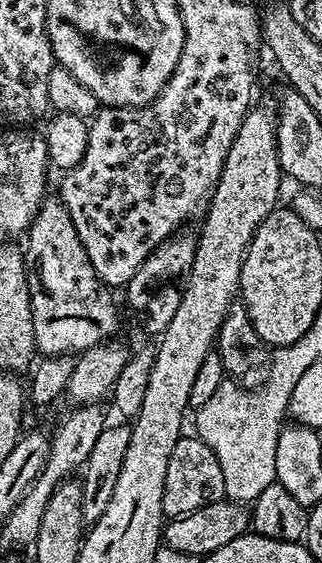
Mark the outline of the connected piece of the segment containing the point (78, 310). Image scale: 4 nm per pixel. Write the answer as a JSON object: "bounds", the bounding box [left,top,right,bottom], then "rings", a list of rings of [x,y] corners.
{"bounds":[24,196,118,356],"rings":[[[47,196],[43,198],[36,216],[30,222],[30,229],[24,235],[24,257],[26,259],[26,279],[30,289],[32,304],[32,332],[35,347],[46,356],[74,356],[79,352],[103,345],[113,339],[118,330],[118,310],[114,307],[111,287],[100,280],[96,268],[92,268],[92,260],[88,260],[88,252],[84,252],[84,244],[80,244],[80,236],[76,236],[76,226],[68,216],[68,208],[64,208],[61,197]]]}

